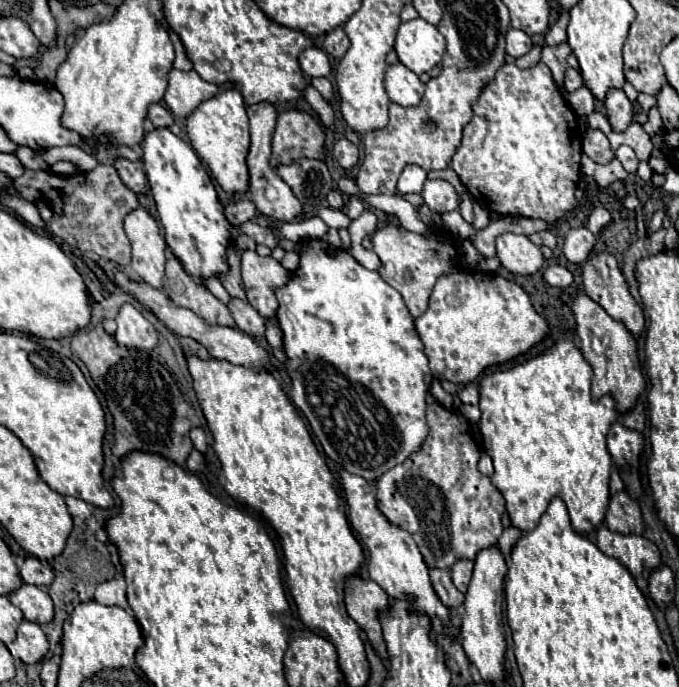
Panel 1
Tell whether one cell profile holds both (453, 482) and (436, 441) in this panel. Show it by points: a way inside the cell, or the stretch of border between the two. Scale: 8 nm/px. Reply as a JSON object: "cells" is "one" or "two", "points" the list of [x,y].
{"cells":"one","points":[[441,464]]}

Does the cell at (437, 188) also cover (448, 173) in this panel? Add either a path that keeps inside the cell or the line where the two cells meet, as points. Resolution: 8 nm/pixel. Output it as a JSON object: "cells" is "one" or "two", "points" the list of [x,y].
{"cells":"two","points":[[427,178],[445,179],[446,181],[452,183],[452,185],[456,188],[459,201]]}

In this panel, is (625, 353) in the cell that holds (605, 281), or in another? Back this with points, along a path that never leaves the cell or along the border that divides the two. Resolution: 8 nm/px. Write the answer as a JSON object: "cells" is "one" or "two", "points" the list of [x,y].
{"cells":"two","points":[[582,292],[588,295],[592,301],[596,301],[598,305],[601,305],[610,317],[623,321],[628,331],[637,338]]}

